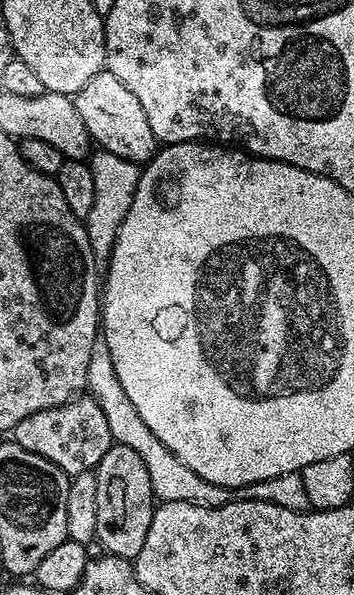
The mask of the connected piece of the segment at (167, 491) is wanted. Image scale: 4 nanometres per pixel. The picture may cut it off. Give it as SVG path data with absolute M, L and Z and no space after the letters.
M98 340L92 347L92 359L88 359L88 379L86 389L89 396L104 411L104 419L108 419L110 440L113 444L132 447L140 459L144 459L144 467L148 467L148 477L152 479L152 491L159 502L168 503L196 503L204 507L220 507L229 501L267 501L276 503L276 507L284 507L293 513L304 513L311 508L307 488L301 472L288 475L276 475L276 479L264 479L260 483L245 485L242 489L220 487L216 483L208 483L192 471L192 467L184 467L152 431L148 431L148 423L140 419L136 407L132 407L132 399L128 399L124 387L120 387L120 379L116 379L116 367L112 367L112 355L108 351L105 341Z

